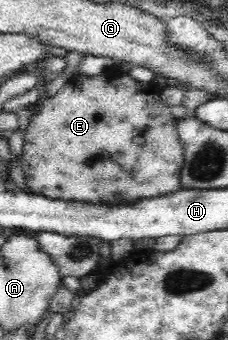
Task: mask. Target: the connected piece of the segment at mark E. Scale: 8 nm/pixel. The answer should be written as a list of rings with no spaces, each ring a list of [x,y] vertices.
[[[104,71],[100,75],[88,76],[88,77],[80,74],[74,75],[73,77],[70,77],[67,83],[55,96],[38,100],[36,102],[36,110],[31,115],[28,126],[24,131],[24,142],[23,142],[22,155],[20,160],[21,160],[22,169],[24,171],[24,181],[26,187],[28,187],[28,189],[31,189],[32,193],[43,194],[43,196],[47,197],[48,199],[53,199],[53,200],[60,199],[60,200],[64,200],[65,202],[86,203],[87,205],[104,204],[108,206],[124,206],[124,205],[130,206],[134,202],[142,201],[144,198],[160,198],[166,194],[174,194],[175,191],[178,191],[183,187],[182,180],[180,179],[180,170],[181,167],[183,166],[183,145],[182,142],[179,140],[179,135],[177,132],[177,119],[172,115],[171,108],[166,104],[160,103],[159,93],[156,93],[156,91],[154,91],[154,93],[152,93],[152,91],[148,91],[148,89],[146,89],[146,87],[142,85],[142,82],[138,82],[137,80],[134,80],[131,76],[129,76],[129,74],[120,73],[118,71]]]

